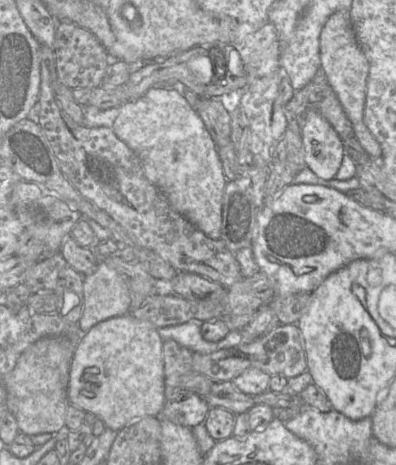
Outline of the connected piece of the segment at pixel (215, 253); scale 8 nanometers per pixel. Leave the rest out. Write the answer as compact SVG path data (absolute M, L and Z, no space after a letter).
M41 45L40 74L38 125L54 152L61 172L74 188L97 208L108 214L137 245L155 252L178 272L198 274L220 284L225 289L243 279L234 253L228 250L222 240L213 240L205 236L170 206L162 192L145 178L139 157L117 138L112 128L87 128L84 125L77 125L61 111L55 96L57 72L54 52L44 45Z

